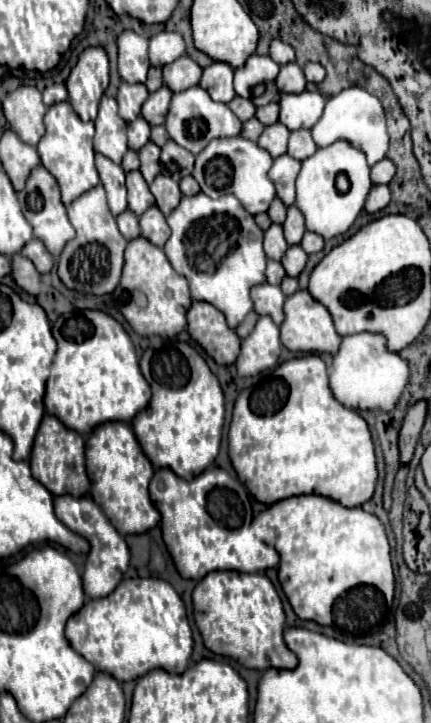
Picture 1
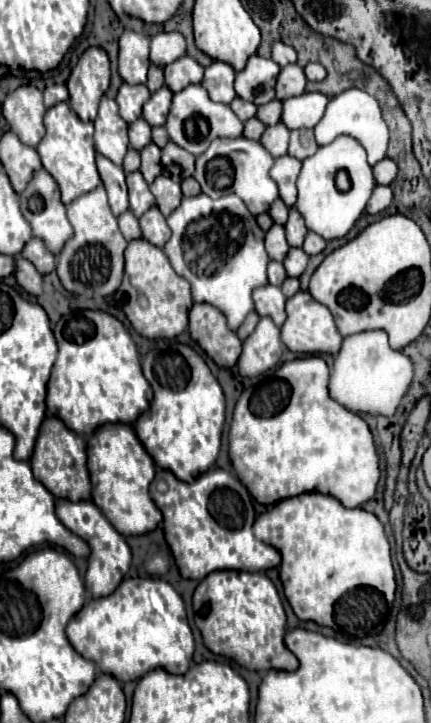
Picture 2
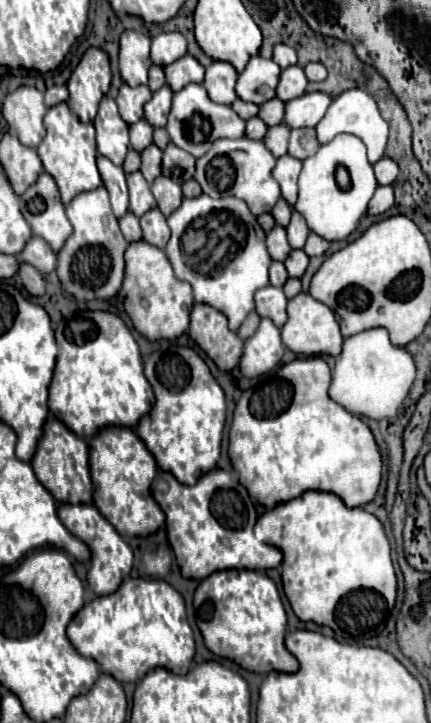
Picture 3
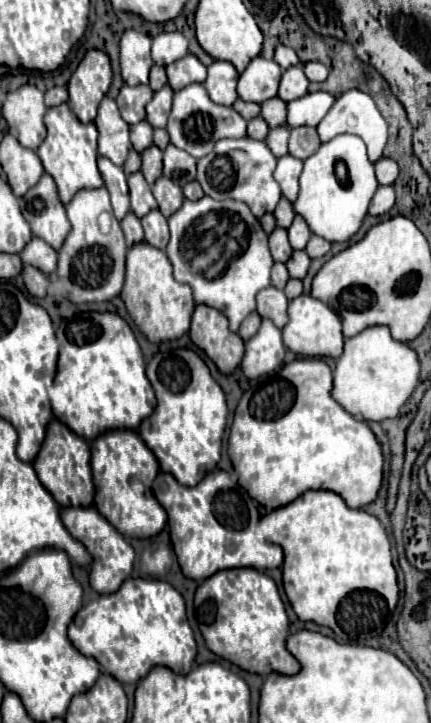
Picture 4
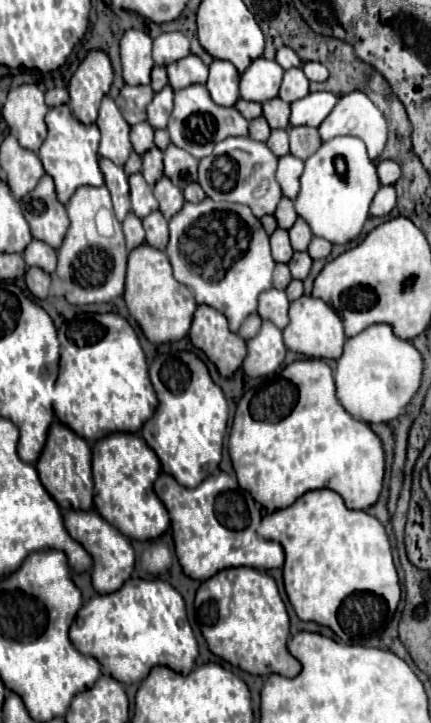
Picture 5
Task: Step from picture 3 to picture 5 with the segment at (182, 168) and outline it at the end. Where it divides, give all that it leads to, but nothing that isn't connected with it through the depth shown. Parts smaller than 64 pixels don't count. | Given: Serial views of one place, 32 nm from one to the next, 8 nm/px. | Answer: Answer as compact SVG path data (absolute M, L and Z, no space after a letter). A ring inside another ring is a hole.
M170 144L164 150L164 174L180 190L184 190L188 184L198 180L198 158L194 158L186 150L176 148L174 144Z

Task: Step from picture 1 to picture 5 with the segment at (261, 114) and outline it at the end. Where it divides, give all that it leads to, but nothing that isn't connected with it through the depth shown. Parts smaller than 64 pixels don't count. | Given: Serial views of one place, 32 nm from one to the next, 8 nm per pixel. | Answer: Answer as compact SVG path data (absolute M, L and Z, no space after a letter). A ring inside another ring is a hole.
M280 98L264 102L264 118L268 120L272 128L288 130L290 128L290 104Z

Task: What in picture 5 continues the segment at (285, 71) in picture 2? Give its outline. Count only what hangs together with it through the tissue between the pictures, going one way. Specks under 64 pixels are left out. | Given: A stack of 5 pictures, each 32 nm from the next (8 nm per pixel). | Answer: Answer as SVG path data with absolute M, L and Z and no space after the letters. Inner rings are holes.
M290 68L284 72L284 80L282 80L282 86L280 86L280 94L278 98L282 98L284 102L296 102L304 96L308 96L308 90L310 88L310 80L304 76L302 70L298 68Z

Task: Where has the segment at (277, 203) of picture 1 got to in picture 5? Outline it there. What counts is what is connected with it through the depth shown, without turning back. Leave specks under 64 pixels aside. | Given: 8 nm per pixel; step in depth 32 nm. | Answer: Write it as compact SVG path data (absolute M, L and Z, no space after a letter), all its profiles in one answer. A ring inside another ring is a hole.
M282 196L282 200L280 200L280 204L278 204L278 208L276 208L274 216L276 216L276 220L278 220L278 226L280 226L280 228L290 230L290 228L292 228L292 224L296 222L296 218L298 218L298 214L296 214L296 210L294 210L294 202L292 202L292 200L288 200L286 196Z

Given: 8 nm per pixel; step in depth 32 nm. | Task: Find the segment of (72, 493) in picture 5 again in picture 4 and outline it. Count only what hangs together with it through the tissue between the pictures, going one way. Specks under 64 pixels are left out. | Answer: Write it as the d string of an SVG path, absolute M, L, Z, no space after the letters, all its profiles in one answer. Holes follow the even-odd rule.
M52 420L48 424L46 438L32 466L36 468L40 482L44 484L44 488L48 488L48 492L52 492L60 508L92 506L94 484L92 484L92 470L90 470L90 448L84 442L84 438L76 436L68 426L64 426L58 420Z

